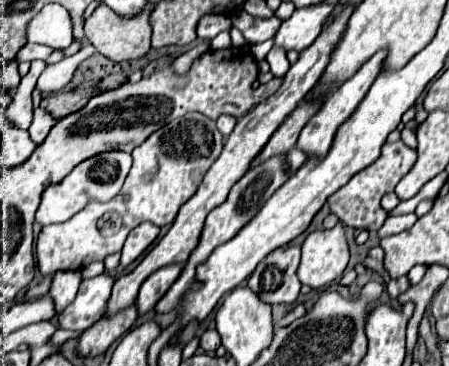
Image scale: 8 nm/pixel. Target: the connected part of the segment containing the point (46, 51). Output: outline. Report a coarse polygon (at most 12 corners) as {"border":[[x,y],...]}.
{"border":[[29,44],[29,60],[49,58],[53,52],[45,44]]}

